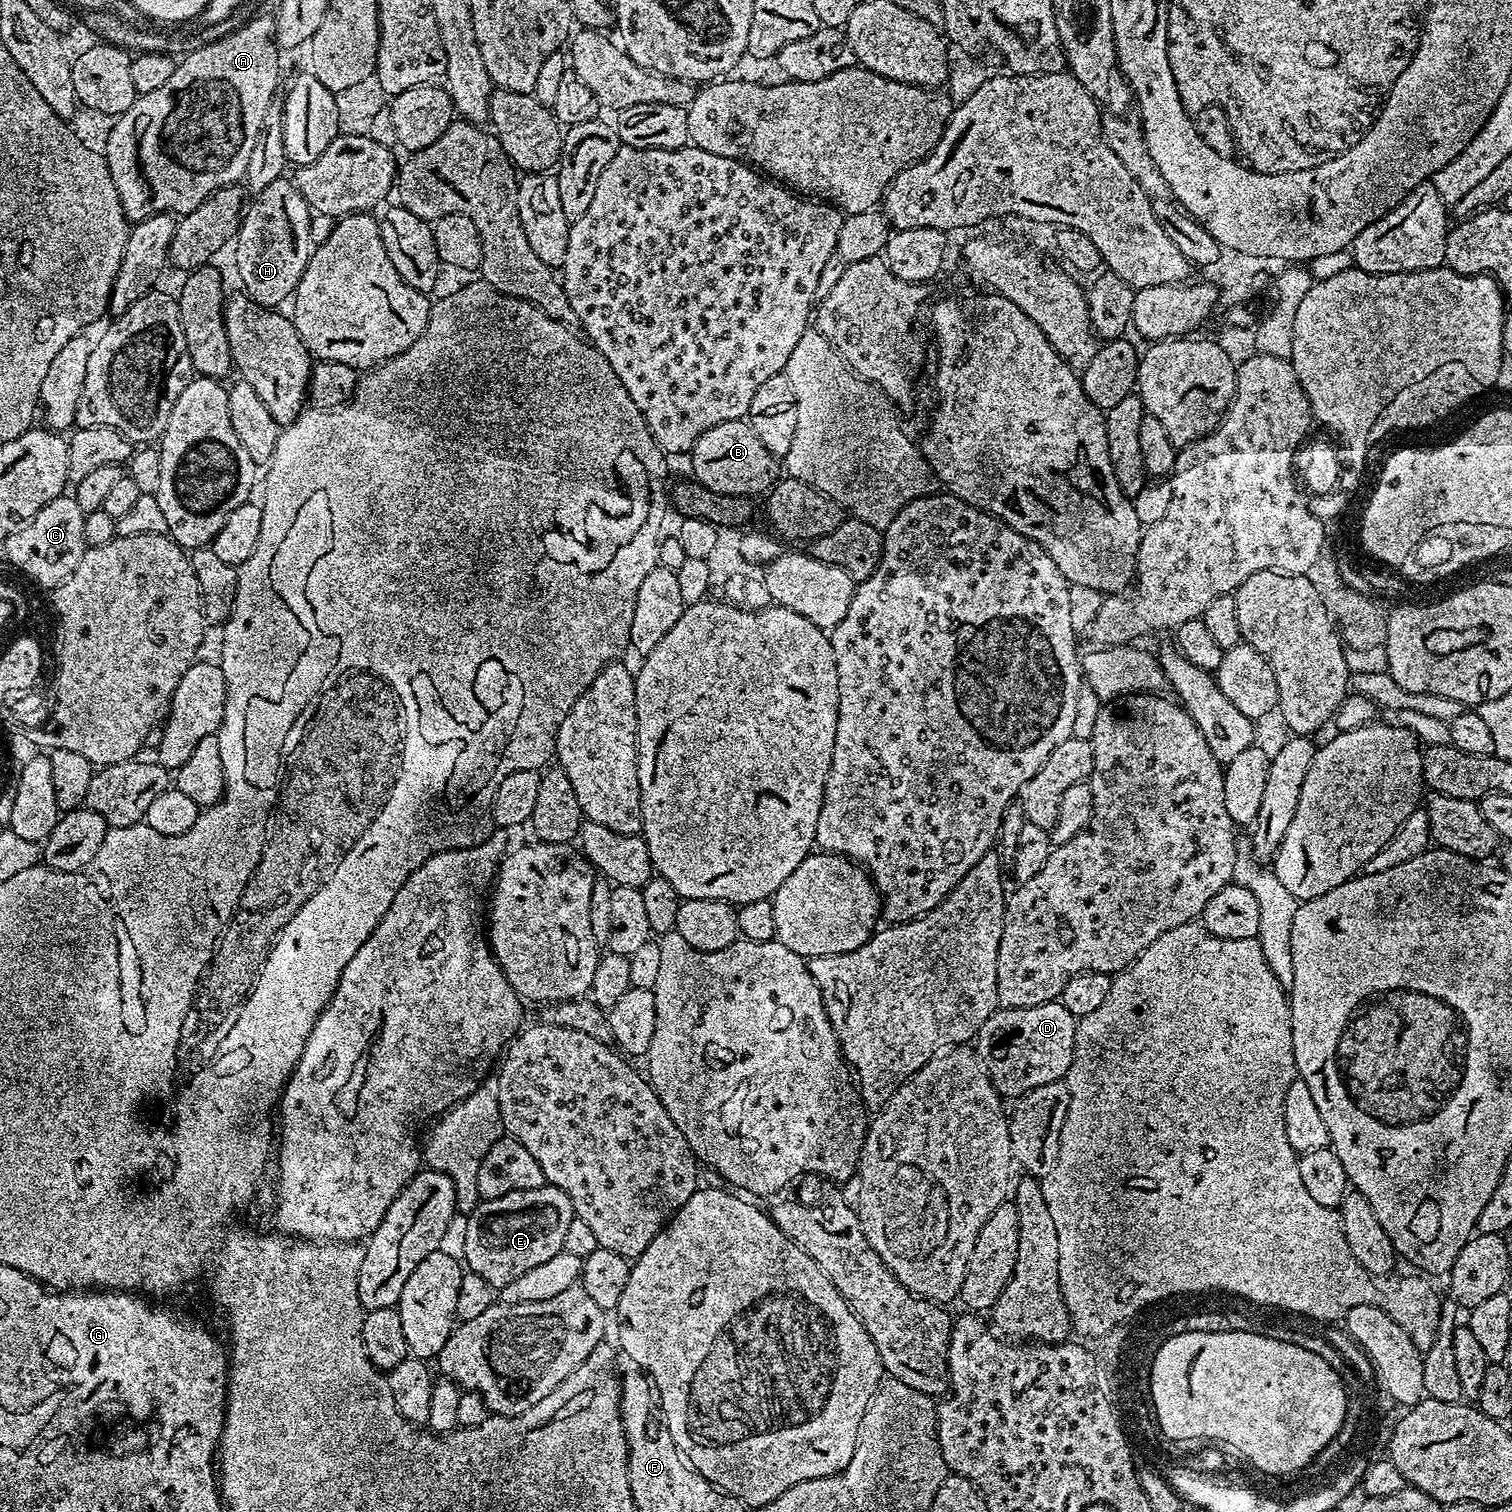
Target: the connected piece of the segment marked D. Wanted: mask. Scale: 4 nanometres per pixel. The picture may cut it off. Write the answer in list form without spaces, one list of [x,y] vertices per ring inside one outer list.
[[[1059,1002],[1039,1004],[1029,1008],[997,1007],[996,1012],[990,1014],[990,1018],[986,1018],[986,1026],[982,1026],[974,1044],[980,1059],[984,1062],[984,1069],[990,1074],[1001,1097],[1019,1098],[1038,1086],[1046,1086],[1050,1082],[1064,1080],[1067,1077],[1076,1053],[1077,1027],[1078,1017],[1070,1014],[1070,1010],[1066,1010],[1066,1006]]]

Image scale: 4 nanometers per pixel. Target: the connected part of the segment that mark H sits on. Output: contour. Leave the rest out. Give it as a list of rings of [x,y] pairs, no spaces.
[[[281,178],[271,182],[261,193],[253,195],[250,203],[243,209],[240,229],[234,237],[236,248],[236,272],[240,275],[239,287],[247,292],[261,308],[273,310],[281,307],[280,303],[291,301],[296,294],[296,287],[313,254],[314,245],[310,238],[310,222],[313,211],[308,207],[306,198],[296,189],[291,179]]]

